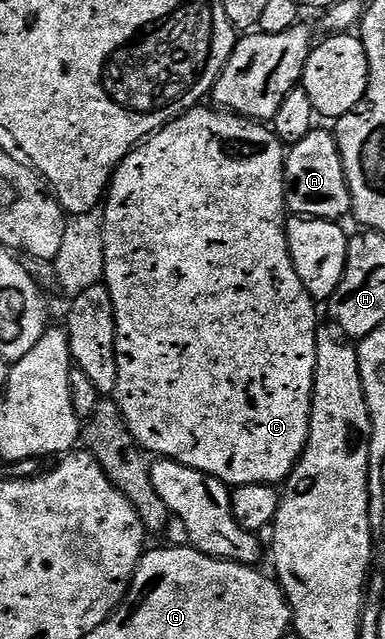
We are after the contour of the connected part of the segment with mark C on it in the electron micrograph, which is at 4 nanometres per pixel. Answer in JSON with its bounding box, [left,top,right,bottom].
[103,105,317,489]

